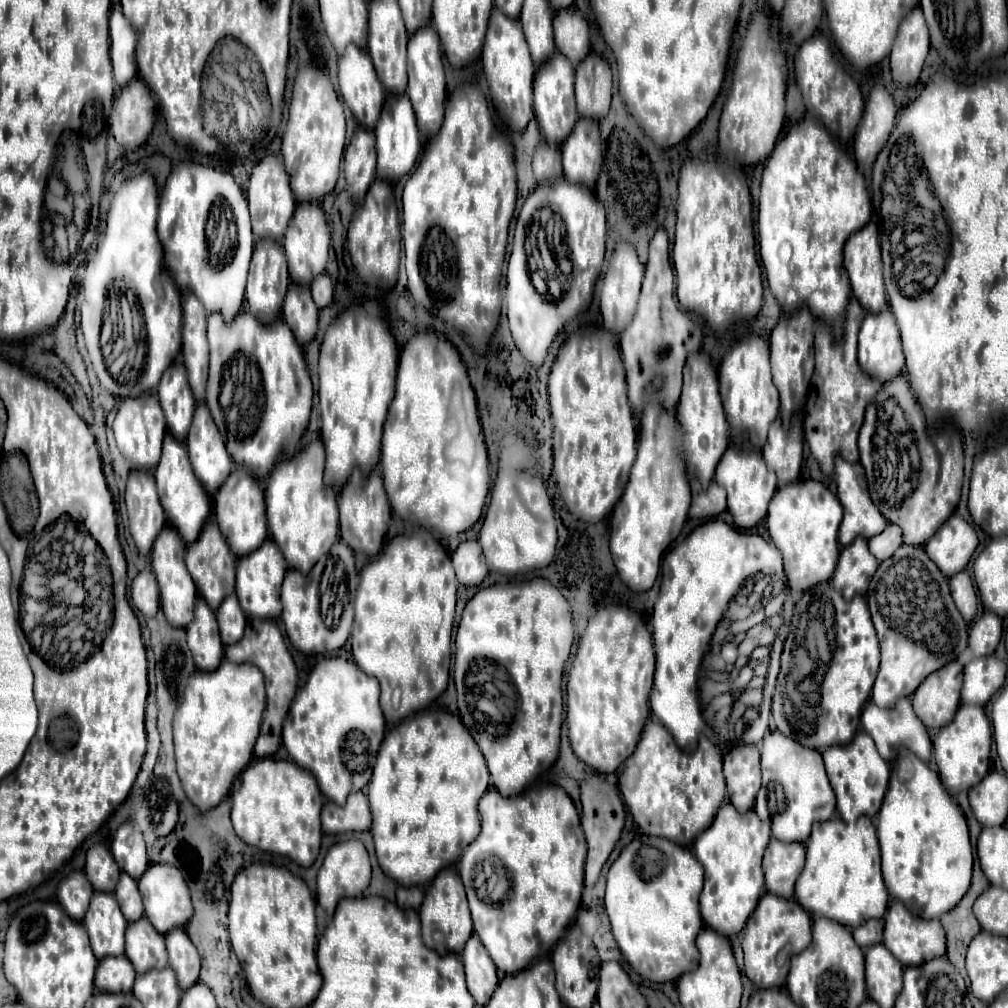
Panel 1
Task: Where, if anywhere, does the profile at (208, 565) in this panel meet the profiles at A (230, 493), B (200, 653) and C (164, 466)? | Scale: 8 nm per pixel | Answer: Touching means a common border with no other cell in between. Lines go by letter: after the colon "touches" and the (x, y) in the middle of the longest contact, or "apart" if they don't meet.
A: touches (224, 538)
B: touches (206, 603)
C: touches (199, 533)

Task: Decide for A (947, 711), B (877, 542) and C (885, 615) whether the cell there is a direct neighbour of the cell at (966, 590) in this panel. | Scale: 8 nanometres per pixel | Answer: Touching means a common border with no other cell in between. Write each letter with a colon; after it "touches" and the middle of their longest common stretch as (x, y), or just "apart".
A: apart
B: apart
C: touches (955, 604)

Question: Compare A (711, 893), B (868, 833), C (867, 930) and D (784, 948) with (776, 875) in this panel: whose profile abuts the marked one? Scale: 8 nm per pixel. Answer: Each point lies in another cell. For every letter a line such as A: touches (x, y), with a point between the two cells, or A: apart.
A: touches (762, 867)
B: touches (800, 871)
C: apart
D: touches (778, 895)

